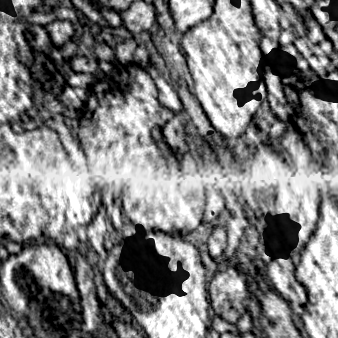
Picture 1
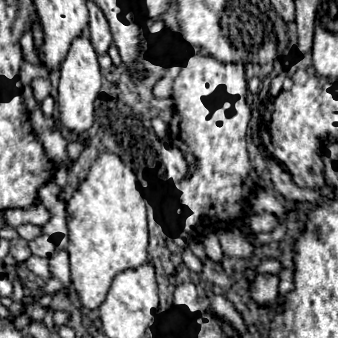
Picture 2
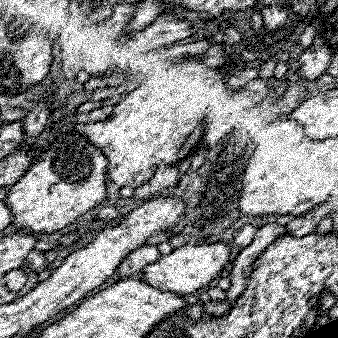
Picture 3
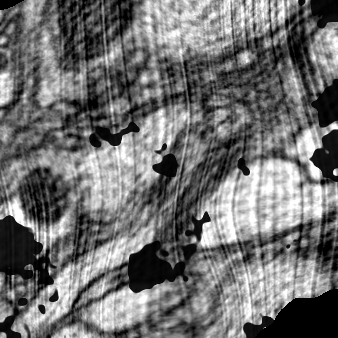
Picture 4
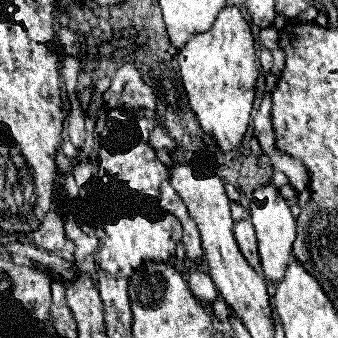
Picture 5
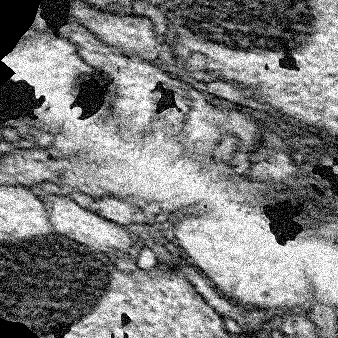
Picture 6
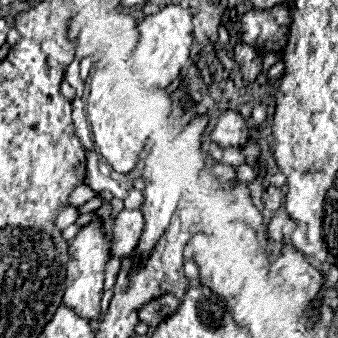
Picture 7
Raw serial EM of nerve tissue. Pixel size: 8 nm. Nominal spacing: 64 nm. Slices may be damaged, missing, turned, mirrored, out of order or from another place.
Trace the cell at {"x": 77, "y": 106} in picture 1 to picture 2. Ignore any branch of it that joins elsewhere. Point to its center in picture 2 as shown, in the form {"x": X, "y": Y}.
{"x": 261, "y": 222}

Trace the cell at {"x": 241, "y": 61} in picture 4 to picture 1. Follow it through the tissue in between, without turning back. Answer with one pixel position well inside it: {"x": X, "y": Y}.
{"x": 61, "y": 30}

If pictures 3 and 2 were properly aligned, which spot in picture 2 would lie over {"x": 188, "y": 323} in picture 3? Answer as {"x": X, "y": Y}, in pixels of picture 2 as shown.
{"x": 37, "y": 38}

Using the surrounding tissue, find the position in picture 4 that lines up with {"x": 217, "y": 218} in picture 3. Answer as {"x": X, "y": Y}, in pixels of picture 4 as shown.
{"x": 175, "y": 254}

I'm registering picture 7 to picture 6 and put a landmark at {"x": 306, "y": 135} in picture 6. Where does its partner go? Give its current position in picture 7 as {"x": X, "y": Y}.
{"x": 269, "y": 110}

